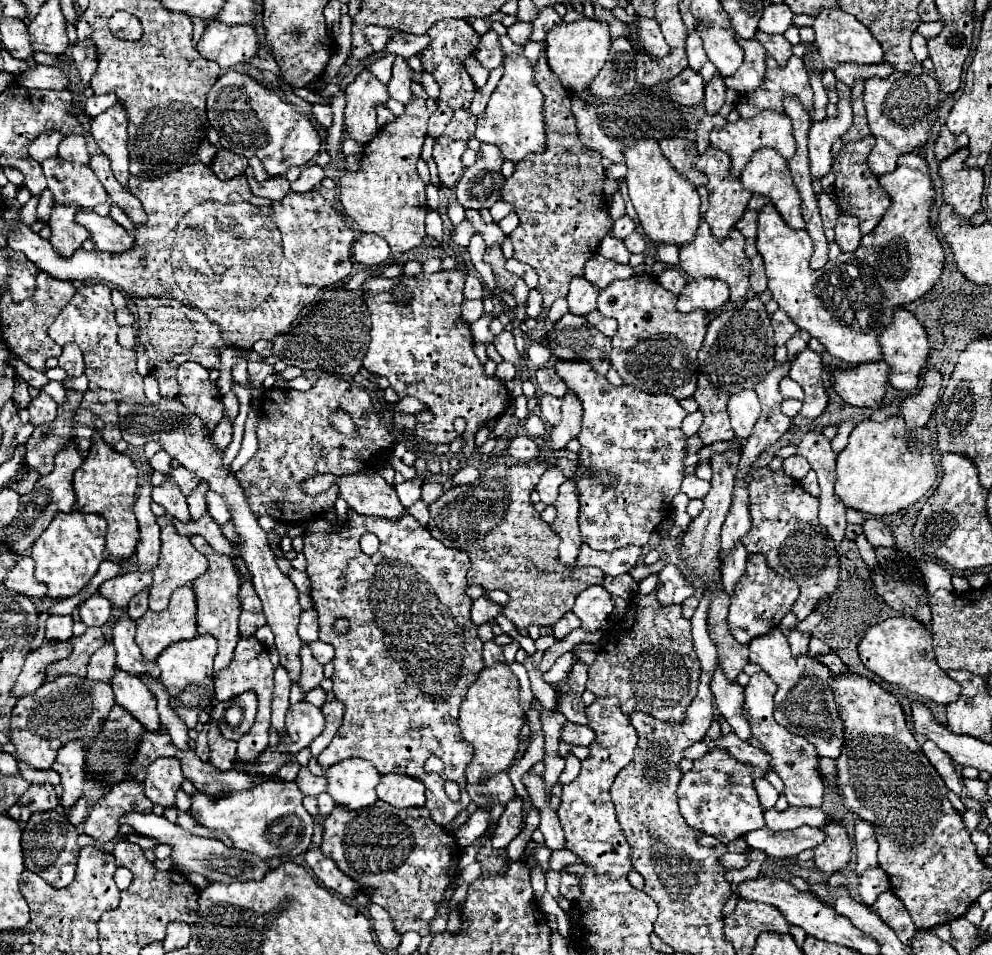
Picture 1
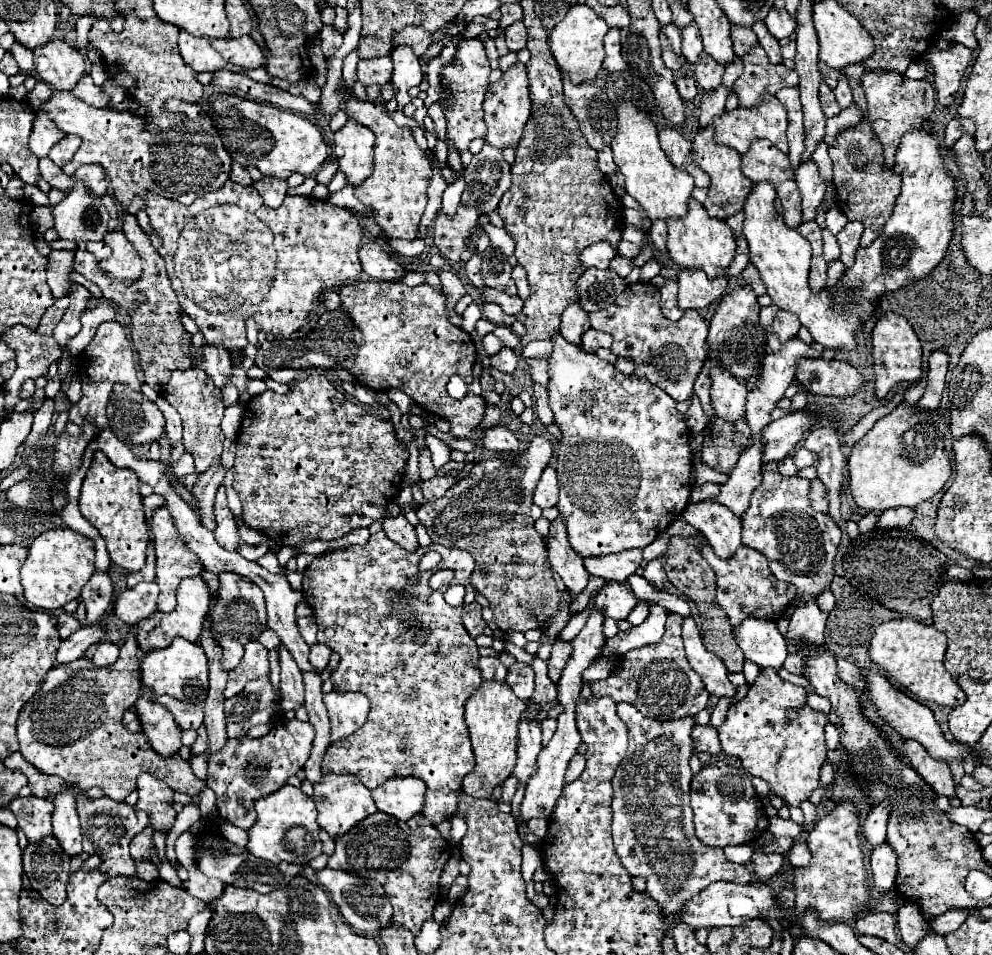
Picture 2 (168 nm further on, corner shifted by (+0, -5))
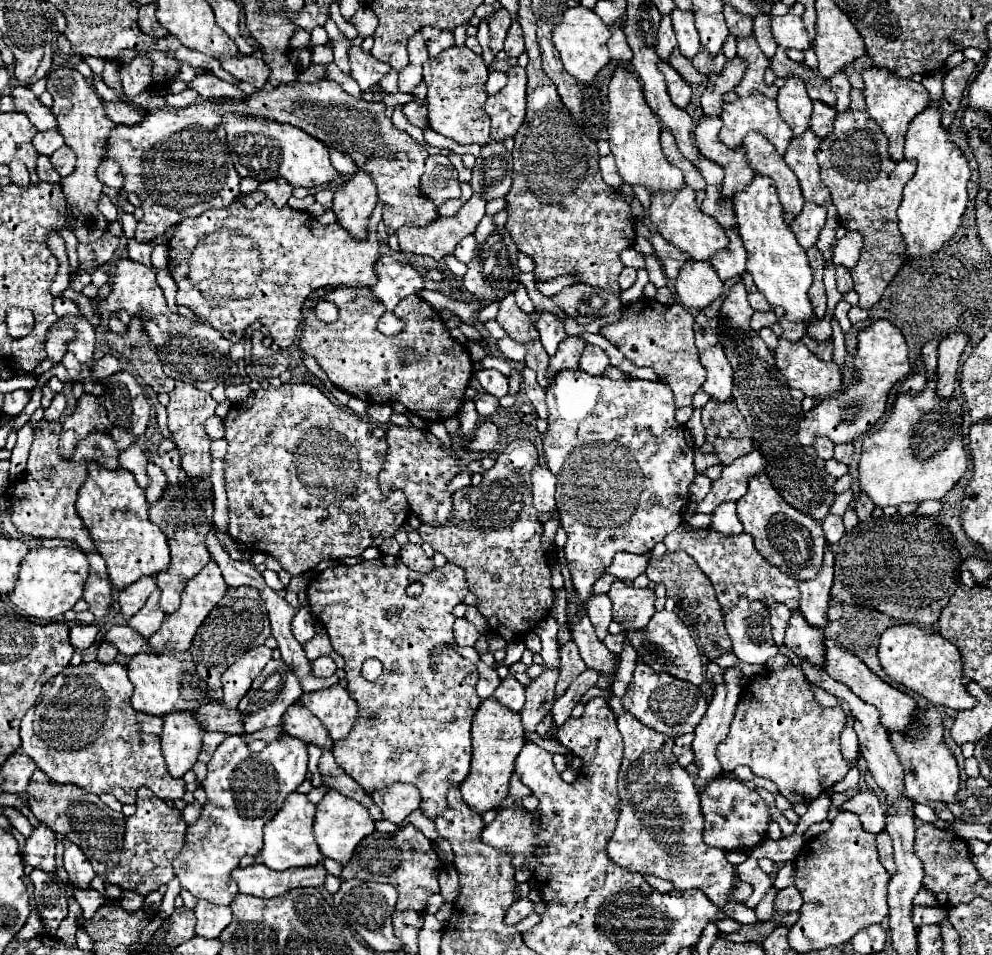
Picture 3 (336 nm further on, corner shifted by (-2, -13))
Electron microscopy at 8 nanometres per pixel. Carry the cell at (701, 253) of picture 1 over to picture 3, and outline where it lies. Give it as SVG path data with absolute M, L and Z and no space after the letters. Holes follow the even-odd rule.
M687 185L673 193L651 193L649 219L657 233L661 233L671 245L679 247L681 251L687 251L695 261L707 261L713 253L725 249L729 243L717 221L699 209L699 205L695 203L695 191Z

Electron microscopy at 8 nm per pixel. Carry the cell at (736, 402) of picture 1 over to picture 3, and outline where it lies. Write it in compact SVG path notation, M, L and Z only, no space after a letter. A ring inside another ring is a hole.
M703 313L695 315L693 331L695 331L695 345L699 349L701 365L707 371L707 381L703 383L703 389L715 401L729 401L733 389L733 371L725 359L717 333L711 329Z

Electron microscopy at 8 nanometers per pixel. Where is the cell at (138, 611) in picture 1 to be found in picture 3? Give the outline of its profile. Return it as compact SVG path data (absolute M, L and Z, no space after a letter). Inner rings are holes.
M81 663L79 667L65 667L41 691L37 703L21 719L21 749L47 773L55 783L71 783L89 793L111 793L121 803L135 803L139 787L147 785L159 799L181 799L185 793L183 779L167 777L165 761L161 755L159 737L141 733L131 707L133 683L127 677L127 667L119 663Z

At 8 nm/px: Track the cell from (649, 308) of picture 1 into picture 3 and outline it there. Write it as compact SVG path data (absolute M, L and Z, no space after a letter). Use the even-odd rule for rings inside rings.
M633 303L625 307L623 319L601 329L601 335L607 337L619 351L639 367L651 367L659 379L671 387L677 407L687 407L693 401L693 395L705 383L705 369L699 363L699 353L693 341L693 321L695 315L685 309L681 303L661 305L661 303Z

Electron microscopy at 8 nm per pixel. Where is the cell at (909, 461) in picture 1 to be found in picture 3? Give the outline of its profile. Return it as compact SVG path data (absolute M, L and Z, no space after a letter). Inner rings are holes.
M937 377L929 379L927 385L925 385L925 389L923 389L921 393L917 393L917 395L901 393L901 395L897 397L897 403L895 403L895 407L893 407L891 417L883 423L883 427L881 427L879 431L867 435L865 441L863 441L863 453L861 453L861 461L859 461L859 485L861 485L861 491L865 491L865 493L875 501L877 507L887 507L887 505L897 507L897 505L901 505L901 503L911 503L911 501L943 499L943 497L951 491L951 487L953 487L953 485L963 477L963 473L967 471L967 453L965 453L963 429L961 429L961 427L963 427L963 413L965 413L965 397L963 397L961 391L959 391L959 395L951 395L951 397L947 397L947 399L937 397Z

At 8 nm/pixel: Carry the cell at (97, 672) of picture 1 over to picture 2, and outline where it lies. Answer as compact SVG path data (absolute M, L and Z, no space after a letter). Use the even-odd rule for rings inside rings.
M101 641L99 647L93 651L93 657L91 657L91 663L95 667L107 667L107 665L113 665L119 657L119 647L111 641Z

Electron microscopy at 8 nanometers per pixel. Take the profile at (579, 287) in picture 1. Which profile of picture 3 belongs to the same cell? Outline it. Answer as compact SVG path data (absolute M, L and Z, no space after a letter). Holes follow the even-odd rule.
M571 335L567 337L557 353L551 357L551 363L549 363L549 369L547 369L547 381L551 381L555 377L555 373L559 373L561 369L577 369L579 367L579 357L585 349L585 341Z

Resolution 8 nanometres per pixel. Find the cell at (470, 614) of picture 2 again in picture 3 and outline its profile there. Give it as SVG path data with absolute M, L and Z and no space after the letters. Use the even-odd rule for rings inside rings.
M461 617L453 623L453 635L455 635L457 645L469 645L469 647L473 647L479 639L477 629L465 617Z

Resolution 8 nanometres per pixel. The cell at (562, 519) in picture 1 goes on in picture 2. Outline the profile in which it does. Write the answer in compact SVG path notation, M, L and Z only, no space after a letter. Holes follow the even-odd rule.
M559 513L555 521L551 521L549 535L547 535L547 551L551 567L559 573L567 589L577 595L585 589L589 573L583 567L583 559L573 553L569 541L567 541L567 529L563 525L563 515Z

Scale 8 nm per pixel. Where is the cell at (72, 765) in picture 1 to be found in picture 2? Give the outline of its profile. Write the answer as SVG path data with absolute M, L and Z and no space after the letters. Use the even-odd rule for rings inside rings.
M65 787L55 795L53 835L69 855L81 853L81 825L77 815L77 793L73 787Z

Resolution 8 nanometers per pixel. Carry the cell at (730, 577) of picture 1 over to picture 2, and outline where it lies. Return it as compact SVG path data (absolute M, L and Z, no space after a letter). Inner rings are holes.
M713 501L689 503L683 517L707 537L717 557L727 559L735 555L741 545L741 519L735 517L725 505Z

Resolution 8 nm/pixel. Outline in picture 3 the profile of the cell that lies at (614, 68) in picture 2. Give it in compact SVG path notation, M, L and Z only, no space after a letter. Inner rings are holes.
M617 25L611 27L611 37L607 41L607 47L609 47L613 61L617 61L617 63L629 63L631 61L631 49L625 41L625 33L621 27L617 27Z

